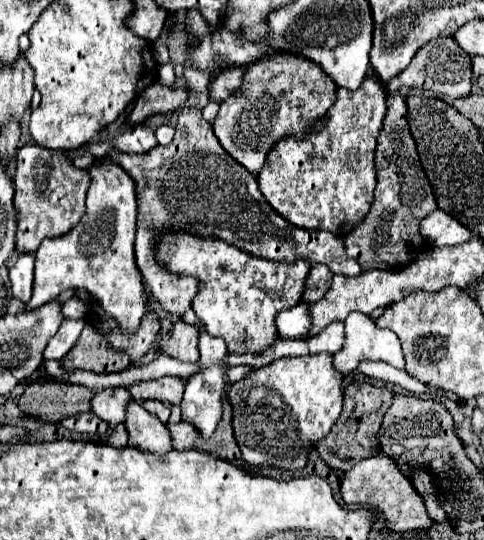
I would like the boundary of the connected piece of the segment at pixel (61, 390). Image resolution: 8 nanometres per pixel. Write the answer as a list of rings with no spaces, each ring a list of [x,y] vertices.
[[[56,380],[28,382],[18,400],[18,408],[40,422],[62,422],[68,416],[88,412],[94,390],[82,384],[62,384]]]

